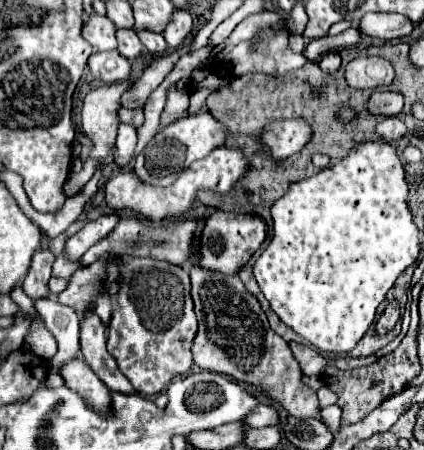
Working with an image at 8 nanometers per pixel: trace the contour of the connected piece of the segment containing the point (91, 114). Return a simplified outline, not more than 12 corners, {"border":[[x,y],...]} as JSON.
{"border":[[136,80],[92,90],[82,106],[82,130],[94,142],[84,170],[70,174],[66,196],[112,164],[120,96]]}

